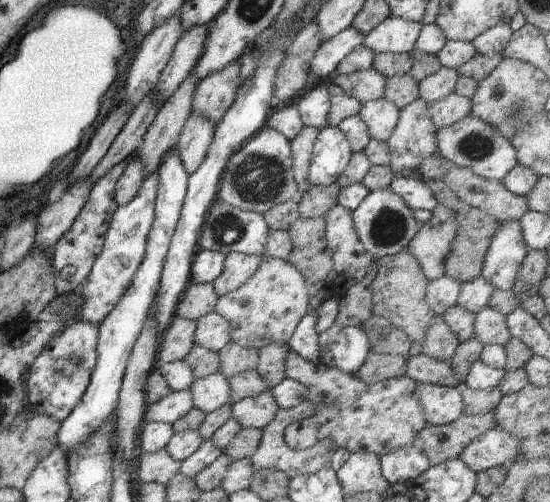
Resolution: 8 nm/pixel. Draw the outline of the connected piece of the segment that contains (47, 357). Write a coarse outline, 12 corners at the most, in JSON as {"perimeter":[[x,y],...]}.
{"perimeter":[[77,320],[29,368],[29,408],[60,423],[96,365],[97,326]]}

